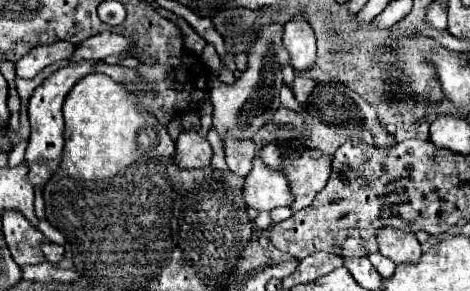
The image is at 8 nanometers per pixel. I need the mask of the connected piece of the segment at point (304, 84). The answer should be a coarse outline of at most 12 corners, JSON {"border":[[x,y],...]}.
{"border":[[294,78],[292,92],[300,104],[306,102],[314,80]]}

